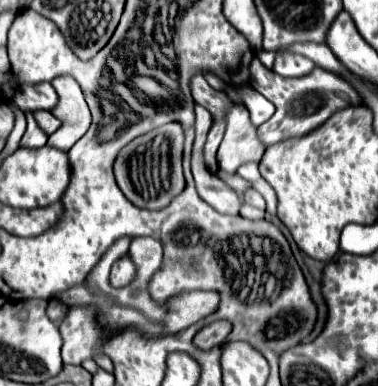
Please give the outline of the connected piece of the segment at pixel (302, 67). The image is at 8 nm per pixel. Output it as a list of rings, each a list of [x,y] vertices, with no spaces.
[[[292,51],[278,53],[276,61],[274,61],[274,71],[282,77],[304,77],[304,75],[312,73],[314,67],[316,67],[314,61],[306,59],[304,55],[292,53]]]

